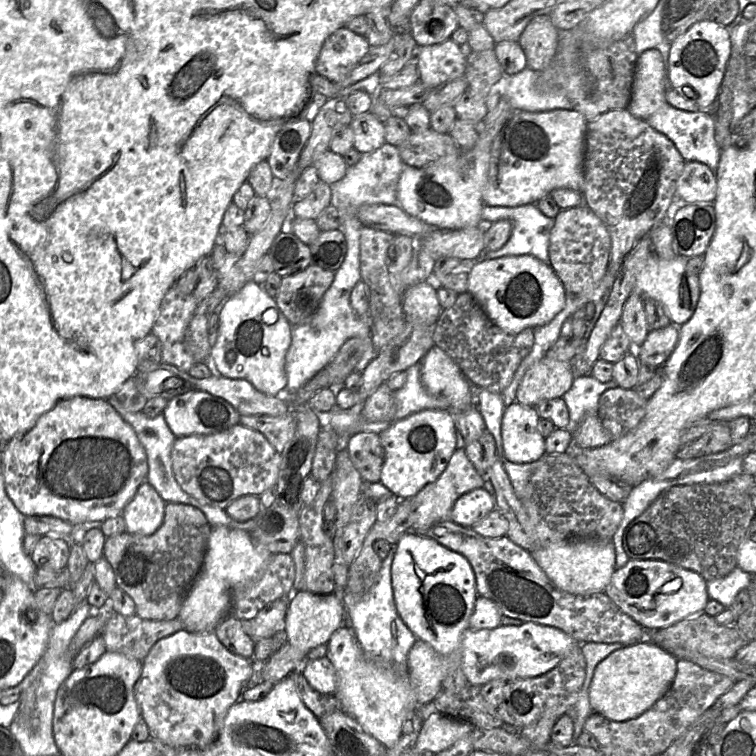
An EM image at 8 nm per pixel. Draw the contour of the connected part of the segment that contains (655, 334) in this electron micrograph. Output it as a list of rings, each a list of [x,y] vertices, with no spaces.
[[[670,323],[664,328],[650,330],[640,347],[635,347],[640,363],[651,367],[662,367],[674,351],[679,340],[679,327]]]

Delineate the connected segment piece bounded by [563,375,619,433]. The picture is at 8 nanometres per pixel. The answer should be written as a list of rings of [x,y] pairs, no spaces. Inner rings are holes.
[[[592,375],[575,377],[571,388],[563,395],[570,419],[570,424],[565,429],[573,433],[585,415],[598,413],[600,396],[606,390],[617,387],[615,380],[603,383]]]

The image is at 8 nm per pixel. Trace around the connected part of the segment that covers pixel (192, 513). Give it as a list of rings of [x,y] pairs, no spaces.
[[[169,502],[166,504],[164,520],[154,533],[142,535],[125,531],[106,538],[103,556],[114,571],[117,586],[133,599],[137,616],[155,621],[178,617],[184,598],[202,568],[211,530],[212,525],[198,508]]]

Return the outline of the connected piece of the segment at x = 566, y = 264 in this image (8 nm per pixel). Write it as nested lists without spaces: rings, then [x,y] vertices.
[[[587,206],[560,210],[549,238],[549,264],[565,291],[576,295],[593,292],[605,275],[611,252],[610,234],[600,218]]]

